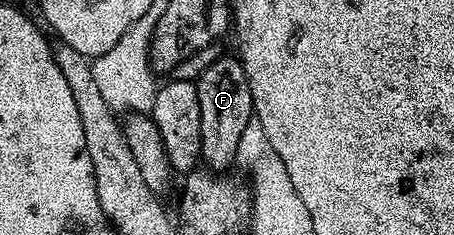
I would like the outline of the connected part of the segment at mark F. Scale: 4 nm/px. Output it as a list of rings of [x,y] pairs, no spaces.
[[[222,56],[216,58],[197,79],[199,92],[199,116],[201,117],[201,162],[210,171],[225,172],[236,163],[239,152],[239,139],[243,137],[243,128],[254,121],[253,97],[240,57]]]

